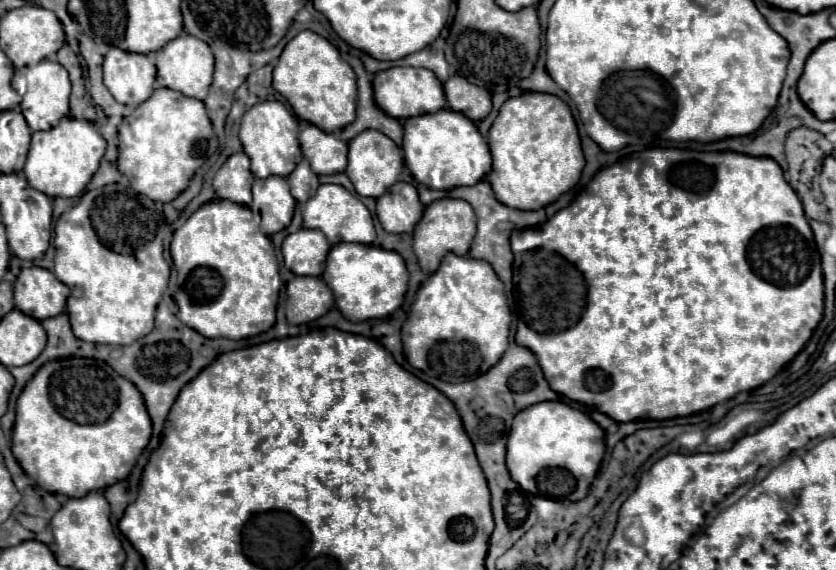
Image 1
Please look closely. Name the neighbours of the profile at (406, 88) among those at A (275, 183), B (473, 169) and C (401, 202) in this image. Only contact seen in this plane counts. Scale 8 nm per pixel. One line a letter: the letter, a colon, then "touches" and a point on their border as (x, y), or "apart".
A: apart
B: touches (425, 113)
C: apart

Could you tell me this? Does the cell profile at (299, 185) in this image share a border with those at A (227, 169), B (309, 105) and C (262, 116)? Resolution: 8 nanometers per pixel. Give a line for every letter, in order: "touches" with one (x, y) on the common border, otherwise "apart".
A: apart
B: apart
C: touches (294, 167)

